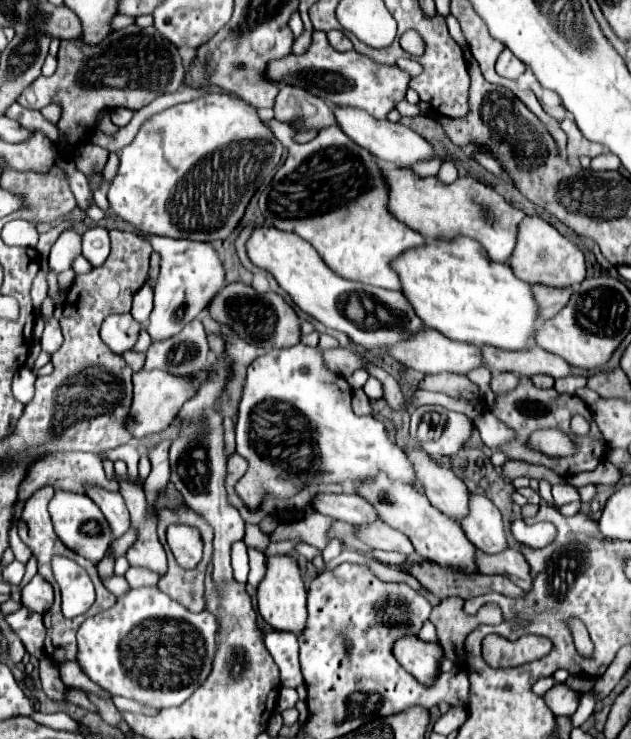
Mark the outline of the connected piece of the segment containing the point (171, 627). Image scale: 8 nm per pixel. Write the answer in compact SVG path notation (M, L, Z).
M158 587L132 589L128 595L118 597L116 605L88 617L78 631L76 661L90 681L100 685L112 695L122 695L150 707L176 707L182 705L192 691L206 679L216 651L216 619L208 611L192 613L178 601L170 599Z

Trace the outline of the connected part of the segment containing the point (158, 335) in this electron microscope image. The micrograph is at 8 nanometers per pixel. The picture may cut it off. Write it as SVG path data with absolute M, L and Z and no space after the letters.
M144 235L152 249L160 253L162 267L154 287L154 309L150 313L146 331L150 339L164 341L178 335L186 323L196 319L210 299L224 287L224 267L210 243L196 243L188 239L170 239L158 235Z

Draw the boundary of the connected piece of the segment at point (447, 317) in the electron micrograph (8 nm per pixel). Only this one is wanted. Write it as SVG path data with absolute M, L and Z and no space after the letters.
M466 237L438 239L436 243L426 243L400 253L390 263L390 267L392 271L396 271L402 283L402 293L414 307L414 313L422 319L422 323L440 331L448 339L470 343L476 347L492 345L506 351L522 351L534 345L532 335L538 325L542 325L542 321L538 319L538 307L534 303L530 285L522 283L522 279L512 273L510 265L494 263L478 241Z

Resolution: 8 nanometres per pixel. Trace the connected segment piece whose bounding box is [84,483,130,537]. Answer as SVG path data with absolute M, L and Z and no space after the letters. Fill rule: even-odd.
M86 483L84 485L84 493L100 507L100 511L104 513L106 521L110 523L112 527L112 533L114 537L120 537L124 535L128 529L130 529L130 515L126 511L126 505L124 505L124 499L118 491L108 491L100 485L92 485L92 483Z

